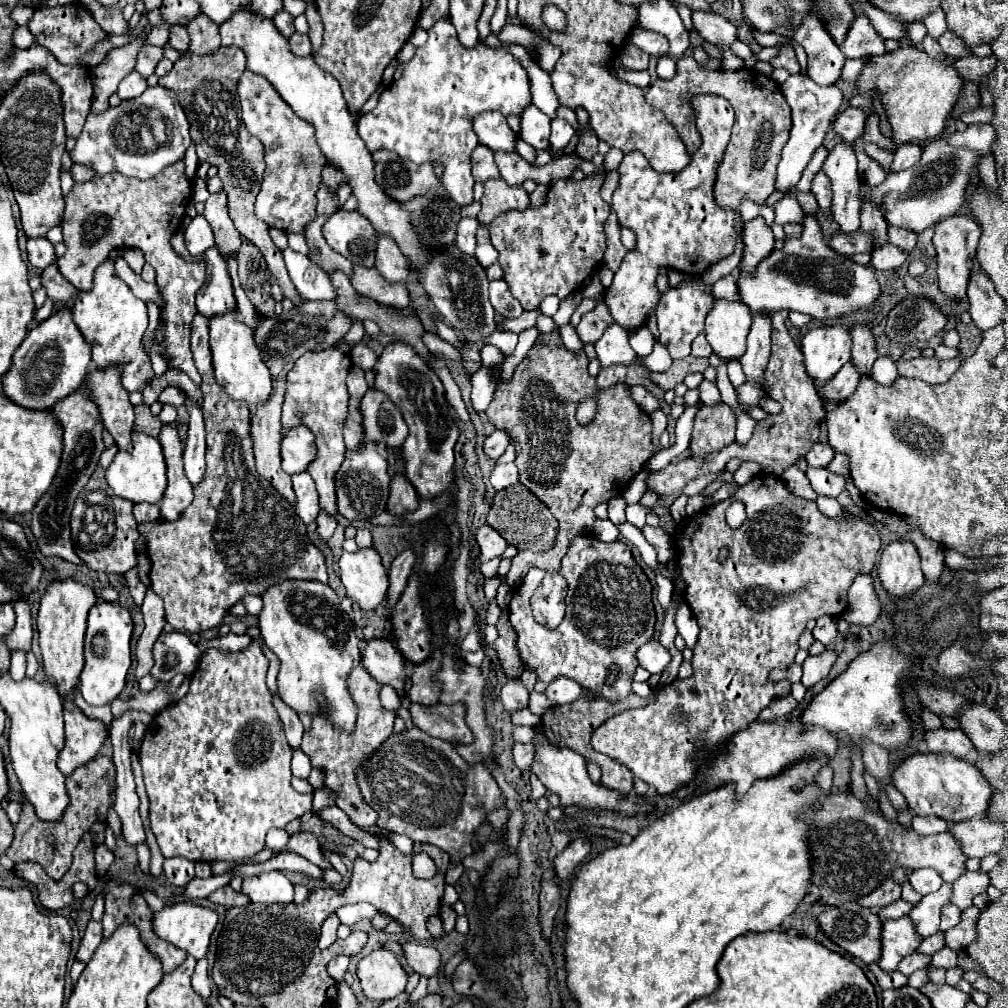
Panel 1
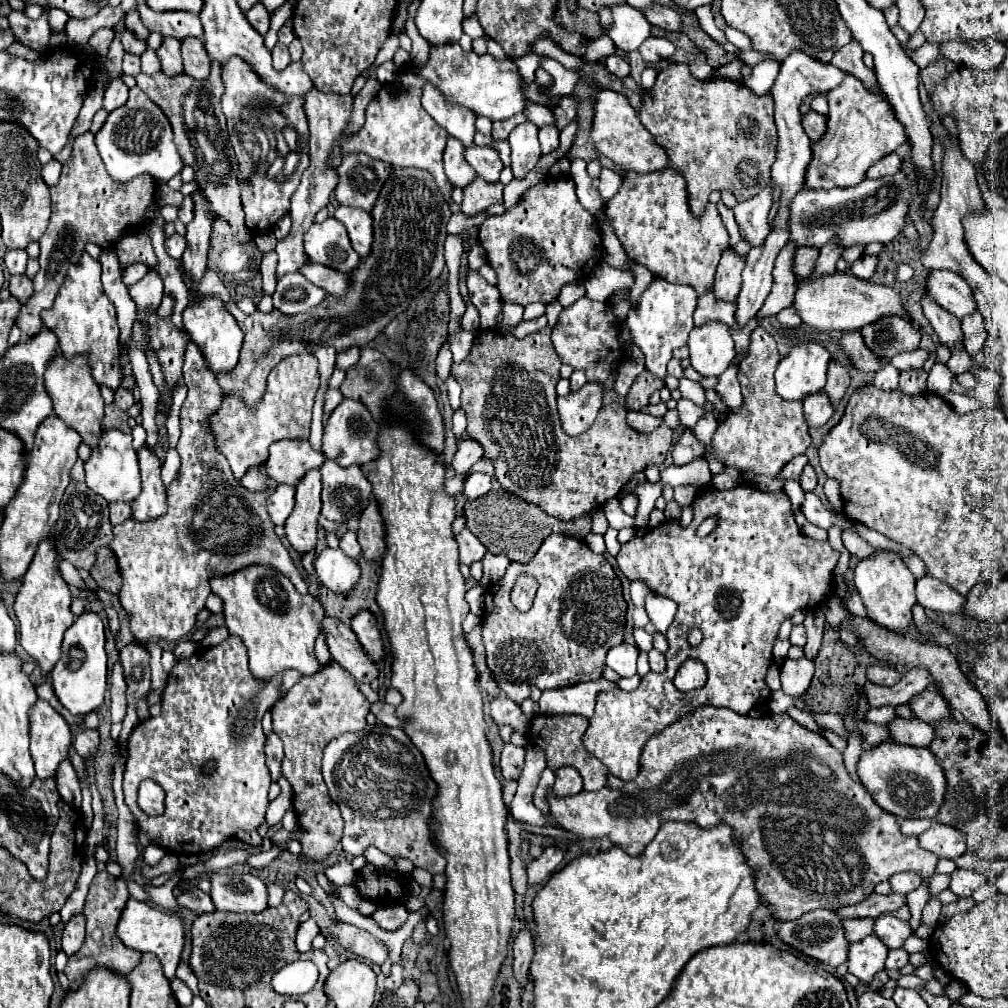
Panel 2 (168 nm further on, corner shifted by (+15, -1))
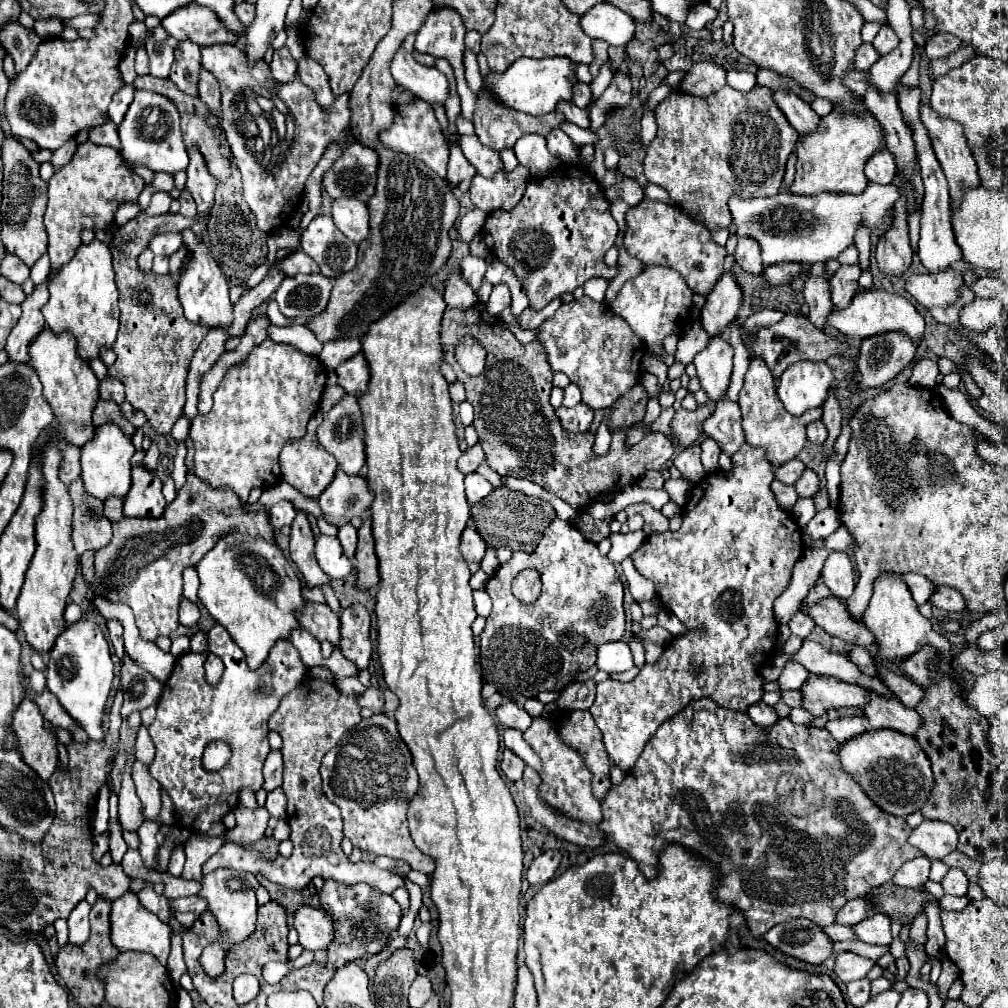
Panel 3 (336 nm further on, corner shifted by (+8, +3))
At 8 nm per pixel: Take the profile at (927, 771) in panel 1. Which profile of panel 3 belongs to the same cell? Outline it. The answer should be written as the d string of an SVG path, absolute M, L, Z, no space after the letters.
M870 730L864 732L852 740L848 740L842 748L840 748L840 762L844 770L850 770L850 774L862 784L864 792L888 814L892 816L908 816L912 812L918 812L930 798L932 788L934 788L934 774L932 774L932 766L930 760L926 756L924 750L920 750L922 746L918 744L916 738L908 738L906 734L898 734L896 730Z

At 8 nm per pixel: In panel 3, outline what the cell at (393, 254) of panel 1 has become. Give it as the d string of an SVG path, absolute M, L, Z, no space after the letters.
M340 198L332 204L334 224L354 242L360 244L370 232L370 214L364 202L356 198Z

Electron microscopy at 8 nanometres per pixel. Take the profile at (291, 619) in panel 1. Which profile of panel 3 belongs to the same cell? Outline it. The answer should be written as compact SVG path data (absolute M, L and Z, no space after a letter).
M228 534L222 538L198 564L196 564L198 576L200 576L200 590L198 596L202 604L208 608L208 612L214 616L216 622L220 622L230 636L236 640L236 644L244 650L246 662L252 670L260 668L262 662L268 658L272 646L278 640L288 640L294 628L300 628L300 622L296 618L296 612L304 608L304 598L300 594L300 578L284 558L282 550L276 544L266 542L264 538L254 536L242 536L242 534Z

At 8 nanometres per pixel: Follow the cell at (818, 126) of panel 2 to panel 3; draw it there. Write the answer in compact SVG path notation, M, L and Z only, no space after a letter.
M776 90L774 98L776 98L776 104L780 106L780 110L784 112L784 116L788 118L788 122L796 128L796 132L800 136L810 134L818 128L820 116L812 110L812 106L808 102L804 102L802 98L798 98L792 92L782 92L782 90Z

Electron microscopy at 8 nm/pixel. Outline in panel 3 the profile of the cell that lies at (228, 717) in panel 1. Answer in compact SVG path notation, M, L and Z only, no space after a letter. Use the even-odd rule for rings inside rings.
M216 624L208 632L208 644L210 644L210 652L216 654L226 666L220 684L210 686L204 680L206 654L194 654L194 652L182 654L176 660L174 670L164 684L164 692L158 702L156 720L148 726L150 738L156 746L156 756L154 756L152 764L148 766L148 770L168 792L168 796L174 804L176 824L186 828L190 834L206 834L214 824L222 822L224 816L238 806L242 790L252 790L254 794L258 790L262 790L262 784L264 784L262 766L270 752L268 738L266 738L268 736L268 718L276 710L280 700L306 678L306 666L302 664L300 654L292 646L292 642L278 642L272 648L272 654L268 656L268 662L264 662L264 666L260 666L258 670L248 668L244 652L234 642L234 638L228 634L228 630L224 630L224 626ZM214 740L224 740L232 748L232 758L220 772L208 772L202 766L202 752L204 752L206 744L210 744Z

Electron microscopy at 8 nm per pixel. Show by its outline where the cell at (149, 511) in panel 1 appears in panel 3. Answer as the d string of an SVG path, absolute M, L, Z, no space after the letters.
M116 496L106 498L106 502L104 502L104 516L108 516L112 522L120 522L124 518L122 506L124 506L122 498L116 498Z

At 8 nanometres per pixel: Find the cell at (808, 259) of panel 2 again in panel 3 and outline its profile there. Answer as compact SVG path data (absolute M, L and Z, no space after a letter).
M782 262L782 264L766 266L762 274L770 284L778 286L778 284L788 284L788 282L796 280L802 270L804 270L802 262Z

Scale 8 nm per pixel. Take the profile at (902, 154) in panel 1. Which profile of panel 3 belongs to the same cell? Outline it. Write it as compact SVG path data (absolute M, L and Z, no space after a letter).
M888 150L874 154L866 166L866 178L876 184L890 184L896 174L896 160Z

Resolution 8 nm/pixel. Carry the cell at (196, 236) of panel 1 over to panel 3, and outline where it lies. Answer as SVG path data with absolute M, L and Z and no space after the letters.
M158 234L150 242L150 250L156 256L172 256L182 246L182 234Z

